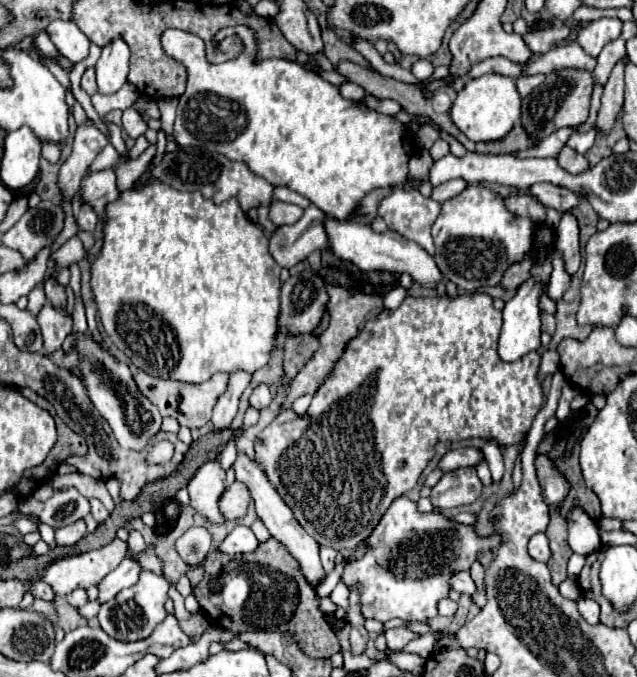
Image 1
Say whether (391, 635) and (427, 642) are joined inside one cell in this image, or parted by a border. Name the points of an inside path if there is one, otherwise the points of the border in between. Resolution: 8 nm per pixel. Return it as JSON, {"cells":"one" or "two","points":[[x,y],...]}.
{"cells":"two","points":[[387,647],[390,647],[392,650],[401,650],[404,646],[407,646],[412,640],[419,638],[421,635]]}

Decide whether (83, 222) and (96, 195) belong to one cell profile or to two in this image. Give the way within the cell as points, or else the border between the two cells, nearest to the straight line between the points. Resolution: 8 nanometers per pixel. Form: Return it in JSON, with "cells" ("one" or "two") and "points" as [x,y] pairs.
{"cells":"two","points":[[82,202],[89,202],[89,205],[93,206],[93,209],[96,211],[96,214],[100,217]]}

